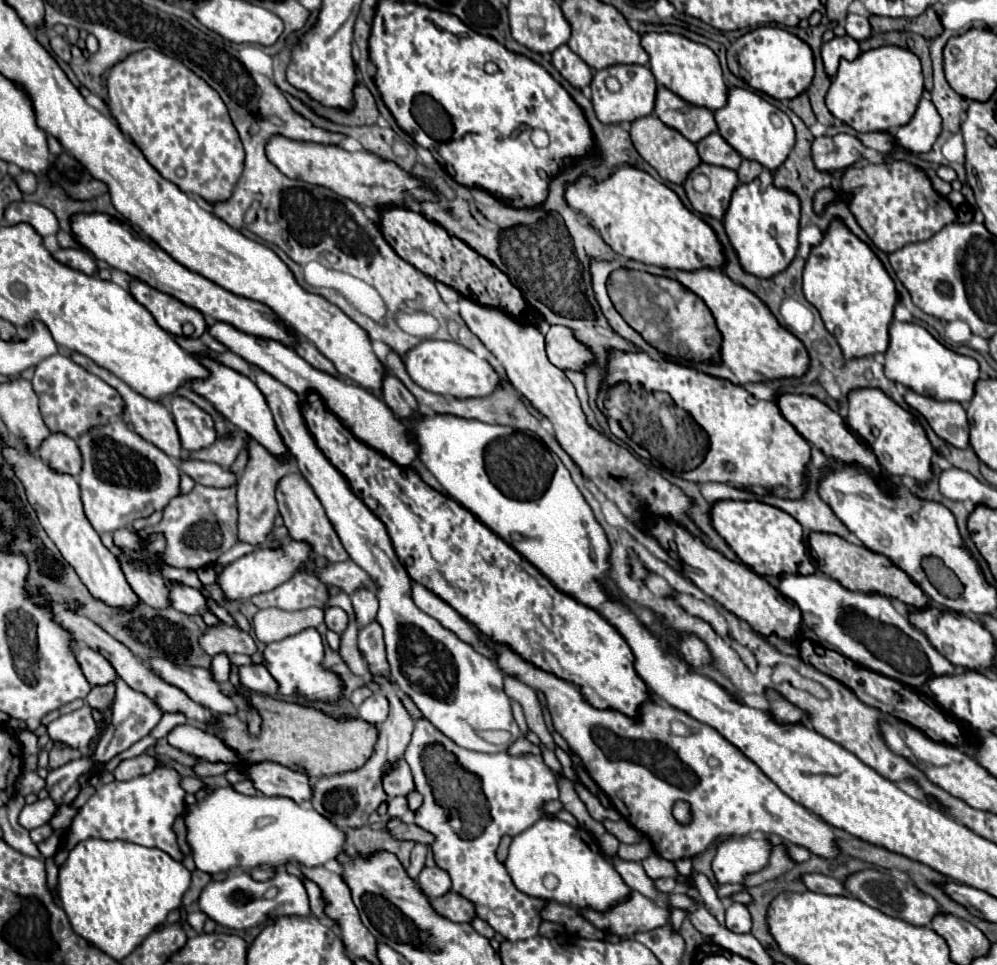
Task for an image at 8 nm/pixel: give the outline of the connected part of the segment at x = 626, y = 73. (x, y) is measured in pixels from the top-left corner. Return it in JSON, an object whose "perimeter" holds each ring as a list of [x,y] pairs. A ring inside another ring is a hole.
{"perimeter":[[[615,64],[615,66],[603,68],[603,70],[599,70],[599,72],[593,74],[591,90],[593,90],[591,100],[593,100],[595,114],[599,116],[599,120],[605,122],[605,124],[619,124],[623,120],[633,122],[633,120],[649,116],[653,112],[657,82],[655,82],[655,76],[651,74],[651,70],[647,66],[639,66],[639,64]],[[607,76],[615,76],[621,82],[621,90],[617,94],[607,92],[607,88],[605,88],[605,78]]]}

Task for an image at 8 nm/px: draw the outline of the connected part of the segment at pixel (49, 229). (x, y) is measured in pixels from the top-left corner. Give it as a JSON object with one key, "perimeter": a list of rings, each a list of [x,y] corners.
{"perimeter":[[[25,200],[11,202],[11,204],[5,208],[5,222],[7,222],[7,224],[27,222],[27,224],[31,224],[41,236],[57,234],[57,230],[59,230],[57,218],[55,218],[55,214],[53,214],[49,208],[45,208],[45,206],[41,206],[41,204],[35,204],[35,202],[25,202]]]}

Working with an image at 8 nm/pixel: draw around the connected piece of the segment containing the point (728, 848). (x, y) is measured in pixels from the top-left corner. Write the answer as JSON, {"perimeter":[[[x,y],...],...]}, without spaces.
{"perimeter":[[[735,838],[717,848],[713,870],[719,884],[739,884],[745,874],[761,870],[771,854],[771,844],[765,838]]]}

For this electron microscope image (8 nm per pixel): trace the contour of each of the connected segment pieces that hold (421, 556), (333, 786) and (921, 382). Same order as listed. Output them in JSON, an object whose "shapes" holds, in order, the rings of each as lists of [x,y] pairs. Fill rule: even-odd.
{"shapes":[[[[317,394],[307,396],[307,404],[303,406],[303,416],[321,452],[345,476],[351,490],[385,524],[393,540],[397,558],[413,582],[423,584],[427,590],[431,590],[451,608],[455,608],[465,620],[477,626],[477,630],[483,632],[491,642],[507,644],[515,654],[519,654],[523,660],[531,662],[533,666],[545,672],[553,672],[557,678],[575,684],[591,706],[619,710],[629,718],[639,720],[639,708],[641,704],[651,700],[651,690],[635,672],[633,652],[615,626],[611,626],[597,610],[557,590],[535,566],[523,560],[519,552],[515,552],[509,544],[505,544],[499,536],[495,536],[495,532],[491,532],[485,524],[481,524],[471,512],[459,506],[453,498],[427,486],[413,468],[403,470],[397,464],[391,464],[391,460],[387,460],[383,454],[359,442],[323,406]]],[[[373,676],[373,680],[381,684],[381,694],[387,696],[389,706],[391,706],[389,718],[379,726],[379,740],[375,744],[373,756],[359,770],[345,772],[345,774],[335,774],[335,776],[323,776],[323,778],[315,780],[313,786],[311,786],[313,788],[313,802],[311,802],[313,808],[321,816],[329,818],[339,828],[363,828],[367,824],[369,816],[379,808],[379,804],[389,802],[389,796],[383,790],[383,778],[391,772],[393,764],[403,758],[405,748],[407,748],[407,744],[411,740],[411,734],[413,734],[413,720],[409,718],[407,710],[399,702],[395,686],[391,686],[383,678]]],[[[893,322],[889,326],[889,348],[885,352],[885,376],[917,394],[931,396],[935,400],[969,402],[973,386],[979,378],[979,364],[971,356],[957,354],[937,342],[923,326],[911,322]]]]}

